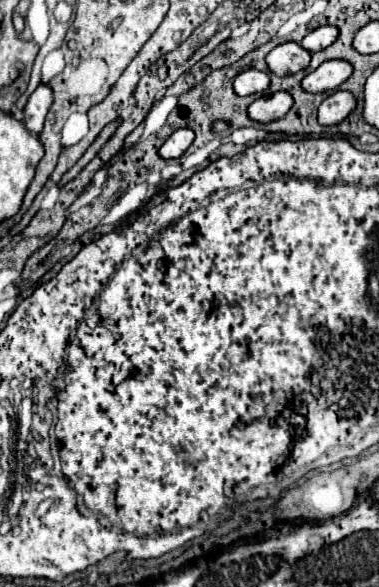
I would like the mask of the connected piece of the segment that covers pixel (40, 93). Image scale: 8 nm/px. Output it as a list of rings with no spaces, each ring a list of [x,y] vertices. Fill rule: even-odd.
[[[39,84],[37,90],[29,96],[29,102],[25,106],[25,118],[23,118],[25,126],[31,132],[35,132],[35,134],[41,132],[51,104],[53,104],[53,90],[47,84]]]

